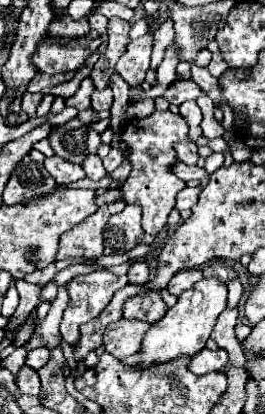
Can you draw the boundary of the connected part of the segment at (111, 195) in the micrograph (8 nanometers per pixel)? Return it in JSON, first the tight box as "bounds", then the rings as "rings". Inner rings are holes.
{"bounds":[95,189,123,207],"rings":[[[120,189],[106,190],[102,195],[96,195],[95,197],[95,203],[98,207],[119,200],[123,200]]]}

